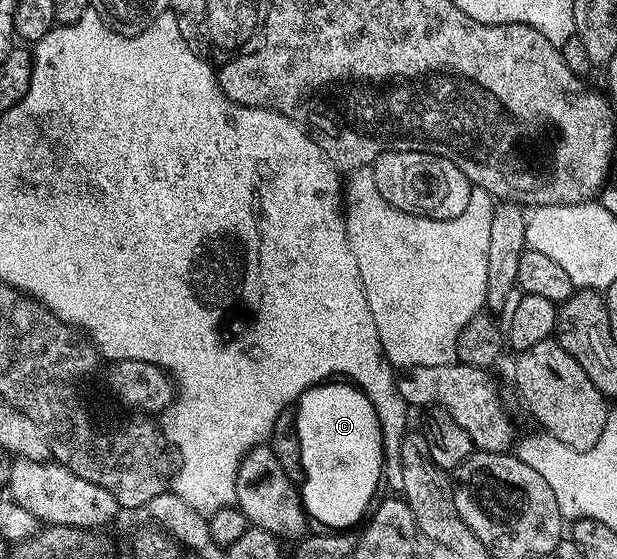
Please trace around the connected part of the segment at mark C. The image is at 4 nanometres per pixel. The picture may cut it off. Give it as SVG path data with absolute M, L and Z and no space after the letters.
M323 382L321 384L313 384L305 394L296 402L296 430L298 431L298 454L302 468L300 471L300 491L302 493L302 504L306 507L307 517L311 521L314 520L318 524L323 524L326 530L350 530L353 529L354 516L365 517L371 511L372 505L375 503L376 495L374 491L378 488L378 483L384 480L384 461L382 459L382 431L380 430L380 422L376 418L376 410L372 406L372 402L364 395L361 390L350 382Z

